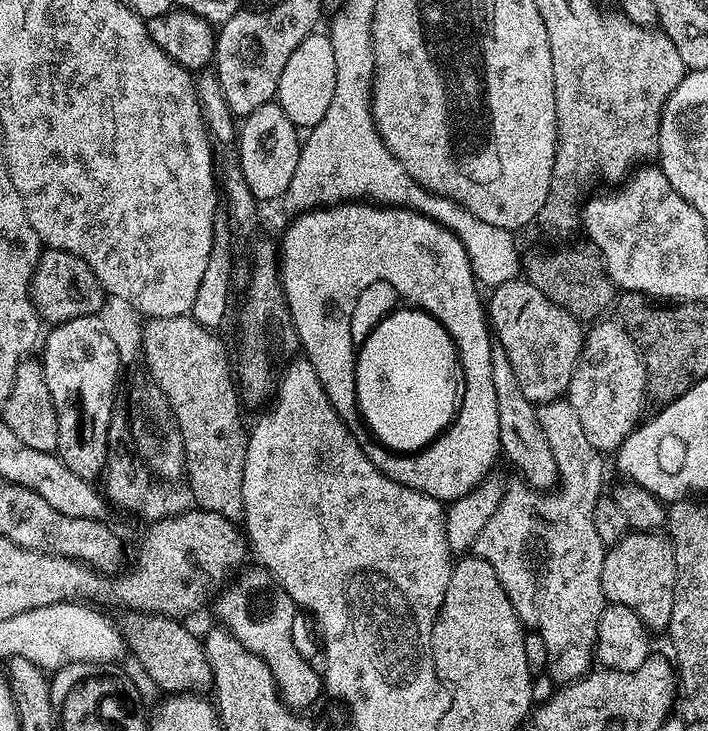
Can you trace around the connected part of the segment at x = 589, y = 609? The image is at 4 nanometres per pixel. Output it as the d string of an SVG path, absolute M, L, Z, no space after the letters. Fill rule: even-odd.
M553 398L543 401L537 407L536 418L538 426L541 427L542 434L546 434L546 442L549 443L550 450L556 459L556 471L558 473L558 487L555 490L537 490L528 487L523 482L517 482L503 489L503 496L498 502L498 506L488 515L486 526L482 526L482 530L476 535L476 543L474 545L475 555L481 556L486 562L490 562L490 566L494 568L494 574L498 576L498 582L502 586L502 590L506 590L506 598L510 598L510 602L514 606L514 610L518 614L521 624L525 629L534 631L540 635L540 640L544 643L544 652L548 655L548 672L554 679L560 680L556 682L571 682L587 673L590 665L594 660L594 645L597 643L596 626L600 622L600 613L606 607L606 597L604 595L604 587L600 579L602 578L602 566L604 565L604 553L606 545L602 542L602 538L598 538L598 530L596 523L592 517L593 505L588 504L588 495L592 492L592 487L603 478L604 464L601 453L596 451L594 446L590 446L590 442L586 442L586 434L582 430L582 422L578 422L578 414L574 410L574 406L570 406L567 398Z

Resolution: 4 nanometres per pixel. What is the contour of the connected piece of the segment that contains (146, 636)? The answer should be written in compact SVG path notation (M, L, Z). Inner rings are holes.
M139 610L125 611L122 631L131 655L150 674L157 689L174 694L188 690L191 684L205 683L209 675L208 659L201 637L195 636L179 619Z

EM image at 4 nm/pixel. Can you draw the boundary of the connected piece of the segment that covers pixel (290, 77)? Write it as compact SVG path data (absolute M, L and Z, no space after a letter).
M312 30L303 33L294 50L288 52L276 77L277 104L291 118L293 125L302 128L317 124L328 109L328 87L334 74L334 58L329 37Z

